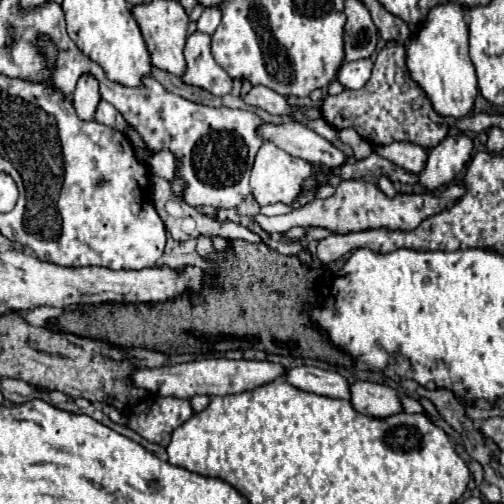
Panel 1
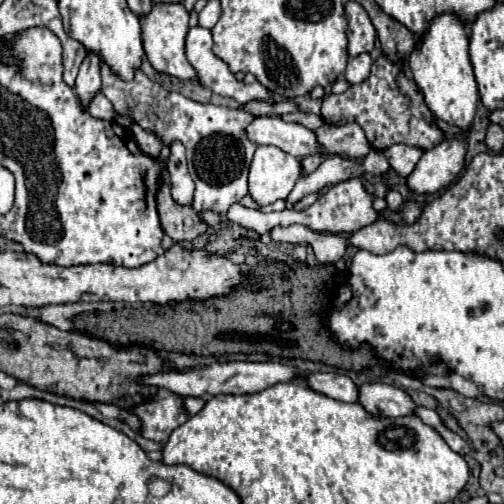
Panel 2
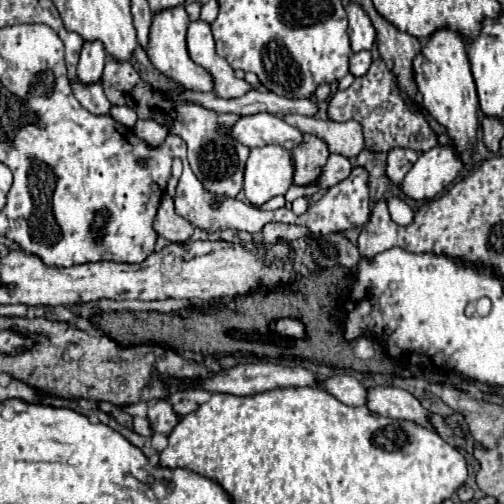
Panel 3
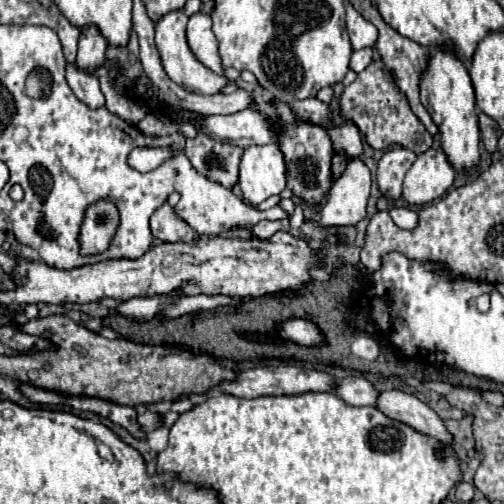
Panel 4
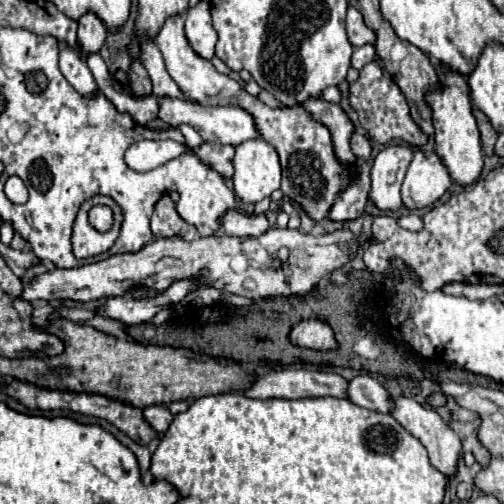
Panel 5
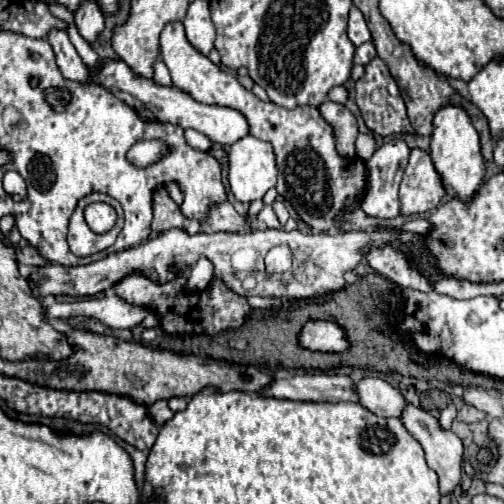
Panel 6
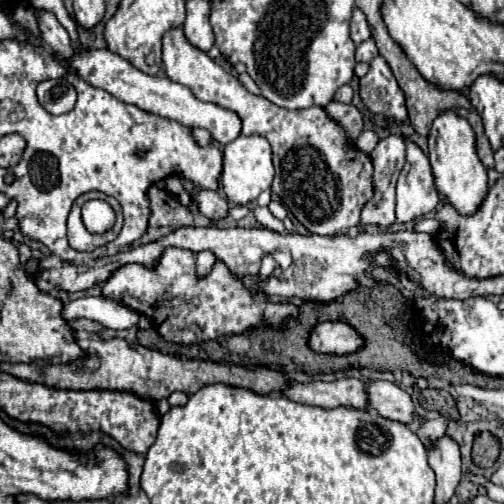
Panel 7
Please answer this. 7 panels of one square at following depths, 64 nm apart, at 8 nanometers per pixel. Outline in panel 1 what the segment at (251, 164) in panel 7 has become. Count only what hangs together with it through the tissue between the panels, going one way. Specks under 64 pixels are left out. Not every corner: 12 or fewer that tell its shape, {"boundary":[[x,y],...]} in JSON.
{"boundary":[[274,142],[256,154],[250,188],[260,206],[290,206],[312,164]]}

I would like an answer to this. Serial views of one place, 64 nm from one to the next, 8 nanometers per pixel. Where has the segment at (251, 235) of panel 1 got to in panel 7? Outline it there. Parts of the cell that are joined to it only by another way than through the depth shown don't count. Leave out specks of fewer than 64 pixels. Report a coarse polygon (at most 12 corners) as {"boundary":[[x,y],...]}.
{"boundary":[[152,186],[150,226],[196,226],[186,206]]}

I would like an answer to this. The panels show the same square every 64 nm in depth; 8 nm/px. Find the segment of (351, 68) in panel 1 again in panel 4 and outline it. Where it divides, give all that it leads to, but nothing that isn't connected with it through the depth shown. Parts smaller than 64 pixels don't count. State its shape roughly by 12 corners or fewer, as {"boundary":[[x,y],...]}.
{"boundary":[[372,48],[352,54],[350,68],[360,74],[372,62]]}

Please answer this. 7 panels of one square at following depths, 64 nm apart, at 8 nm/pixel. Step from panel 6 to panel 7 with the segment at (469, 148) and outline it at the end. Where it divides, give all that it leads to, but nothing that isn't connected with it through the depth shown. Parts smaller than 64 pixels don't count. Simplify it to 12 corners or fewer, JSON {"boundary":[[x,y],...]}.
{"boundary":[[442,112],[428,136],[438,192],[460,214],[488,190],[468,120]]}

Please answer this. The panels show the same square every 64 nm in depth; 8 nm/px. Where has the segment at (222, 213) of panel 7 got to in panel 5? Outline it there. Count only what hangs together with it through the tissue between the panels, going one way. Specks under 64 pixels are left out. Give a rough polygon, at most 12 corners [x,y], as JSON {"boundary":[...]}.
{"boundary":[[228,212],[218,234],[260,236],[270,230],[264,214]]}

